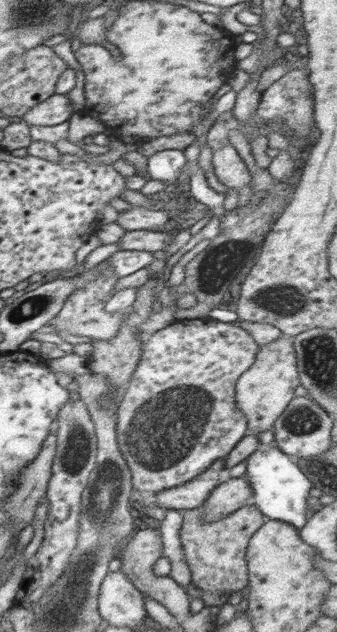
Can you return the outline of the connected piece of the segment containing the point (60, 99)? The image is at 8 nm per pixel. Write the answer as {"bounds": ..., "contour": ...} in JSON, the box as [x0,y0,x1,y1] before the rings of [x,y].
{"bounds":[21,94,74,127],"contour":[[[53,94],[45,101],[33,106],[21,118],[21,121],[29,127],[32,125],[53,126],[68,121],[74,113],[67,94]]]}

